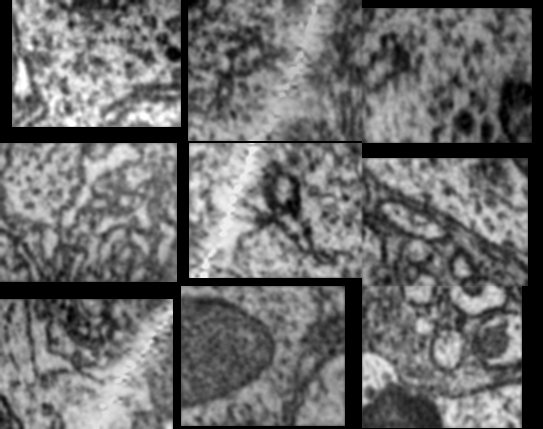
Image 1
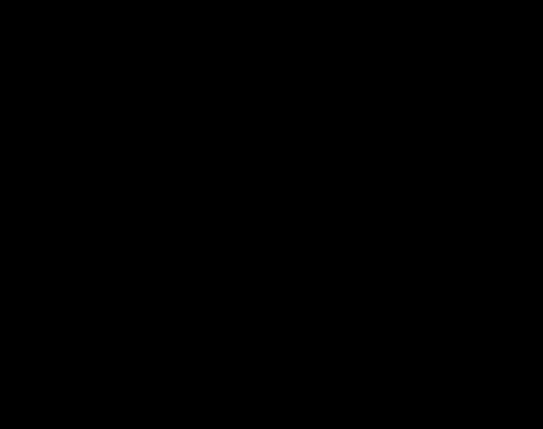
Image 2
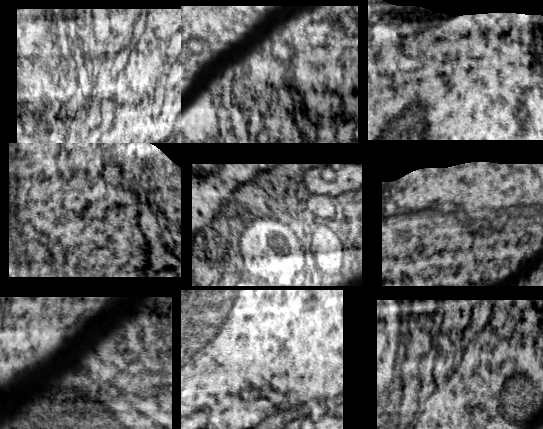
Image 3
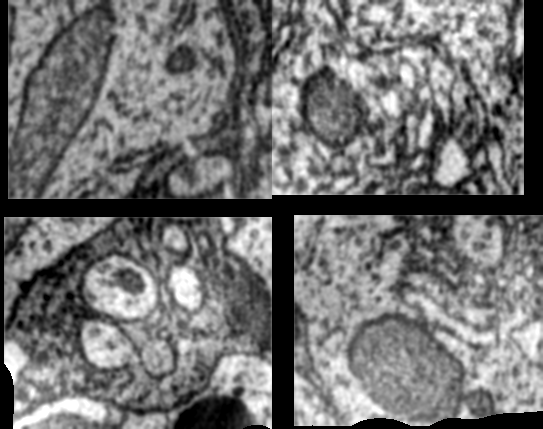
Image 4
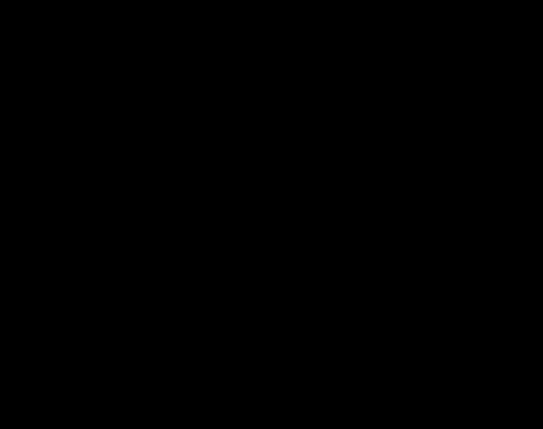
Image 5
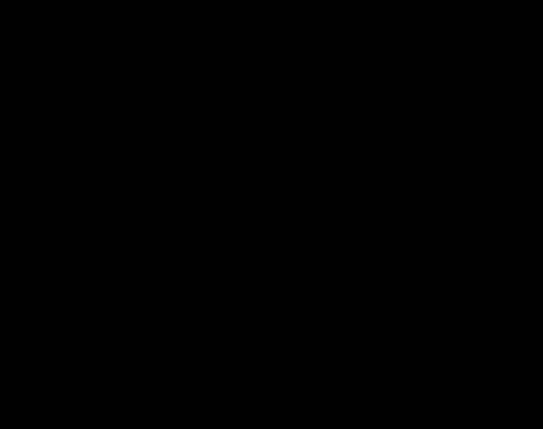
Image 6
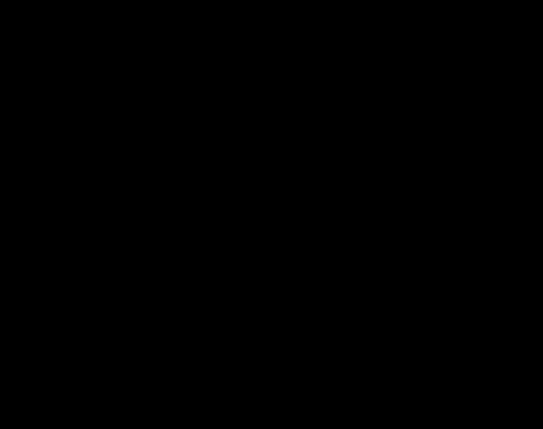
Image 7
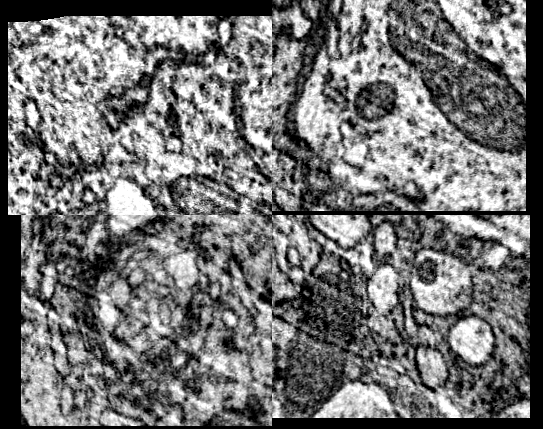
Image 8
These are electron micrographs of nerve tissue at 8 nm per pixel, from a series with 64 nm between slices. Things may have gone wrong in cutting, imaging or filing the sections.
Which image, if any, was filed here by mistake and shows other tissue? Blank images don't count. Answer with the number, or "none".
none

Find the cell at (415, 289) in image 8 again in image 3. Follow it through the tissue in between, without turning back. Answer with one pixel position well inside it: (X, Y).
(271, 253)

